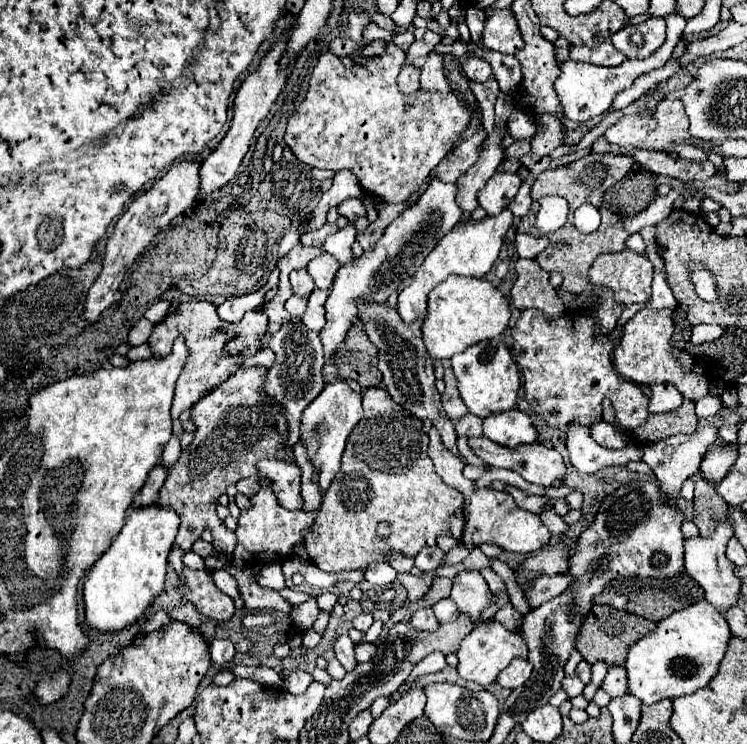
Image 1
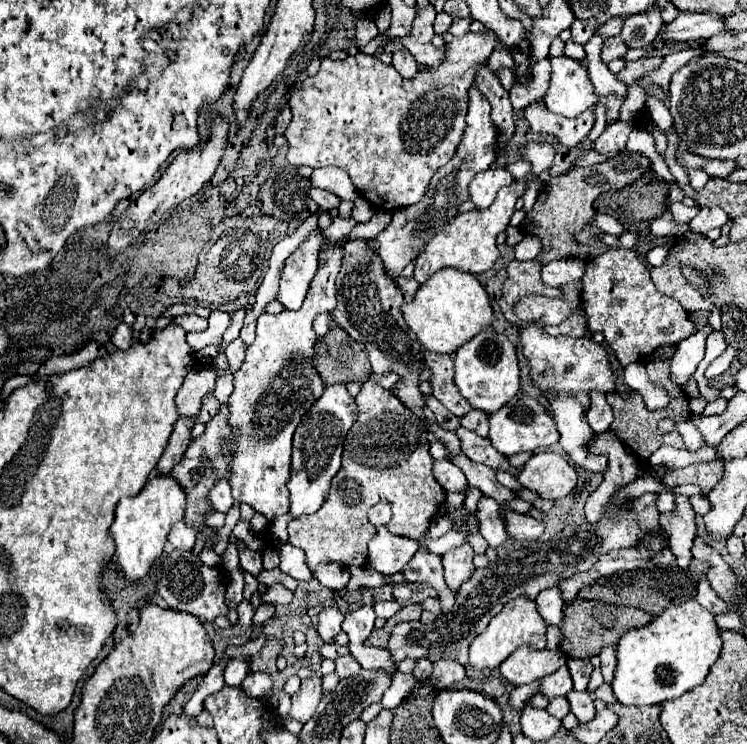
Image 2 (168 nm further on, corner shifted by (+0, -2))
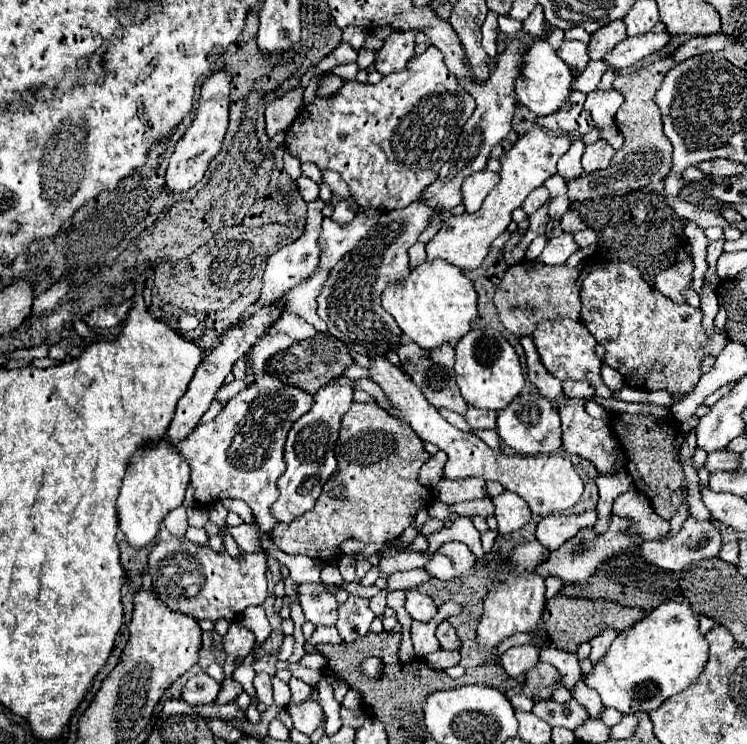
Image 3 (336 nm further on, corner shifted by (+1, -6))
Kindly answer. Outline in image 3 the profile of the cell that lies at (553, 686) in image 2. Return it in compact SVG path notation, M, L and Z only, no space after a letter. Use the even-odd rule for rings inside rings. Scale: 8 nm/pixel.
M539 662L537 668L527 672L527 680L525 680L525 694L531 696L535 690L539 688L555 688L555 682L559 682L561 676L557 672L557 668L553 668L547 662Z

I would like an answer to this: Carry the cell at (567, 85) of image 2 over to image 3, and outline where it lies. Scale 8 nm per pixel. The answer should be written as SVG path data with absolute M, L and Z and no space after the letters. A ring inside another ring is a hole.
M499 16L499 32L505 36L505 38L499 38L497 40L497 56L501 56L507 48L507 44L513 40L513 38L519 38L523 44L525 44L525 52L523 52L523 64L521 64L521 72L517 76L517 82L515 82L515 96L517 100L527 106L531 112L535 112L537 116L547 116L547 114L553 114L555 110L559 110L561 106L567 104L567 98L571 94L569 86L571 86L571 72L569 68L563 64L563 60L557 58L555 50L551 48L551 44L547 40L533 40L531 36L523 34L523 28L521 28L521 22L519 20L513 20L509 16Z

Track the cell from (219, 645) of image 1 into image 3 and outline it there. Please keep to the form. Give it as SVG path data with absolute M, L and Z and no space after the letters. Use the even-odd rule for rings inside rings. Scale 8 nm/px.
M199 672L195 676L191 676L185 686L183 686L183 700L189 702L191 706L197 706L197 704L205 704L205 702L215 702L217 694L219 694L219 684L209 678L207 674Z

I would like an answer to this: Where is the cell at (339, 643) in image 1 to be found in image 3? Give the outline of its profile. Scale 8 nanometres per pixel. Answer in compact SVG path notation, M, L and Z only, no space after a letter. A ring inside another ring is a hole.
M301 584L299 586L299 604L303 614L315 626L333 626L337 622L337 600L335 596L317 584Z

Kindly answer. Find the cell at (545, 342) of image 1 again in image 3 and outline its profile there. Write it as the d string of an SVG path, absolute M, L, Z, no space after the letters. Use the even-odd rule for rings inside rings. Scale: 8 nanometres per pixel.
M561 318L561 320L543 320L537 324L535 332L533 332L533 340L537 346L537 352L541 356L541 362L545 364L545 368L559 380L587 380L595 386L595 394L601 398L611 398L613 392L603 384L599 368L601 368L601 360L595 354L595 338L589 334L589 330L585 328L585 324L581 320L569 320L569 318Z

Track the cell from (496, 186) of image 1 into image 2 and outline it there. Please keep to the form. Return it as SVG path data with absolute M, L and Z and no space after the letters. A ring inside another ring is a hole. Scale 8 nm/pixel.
M492 166L486 172L480 172L478 176L474 176L474 180L470 182L470 200L476 204L476 208L484 210L494 202L498 190L512 182L514 178L506 168Z

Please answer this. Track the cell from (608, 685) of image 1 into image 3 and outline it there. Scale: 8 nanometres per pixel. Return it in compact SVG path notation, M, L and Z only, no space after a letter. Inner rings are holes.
M607 628L605 632L601 632L601 634L597 634L593 640L591 640L591 662L593 664L597 664L603 656L605 656L605 652L607 652L607 648L611 646L611 642L617 638L617 630L613 630L613 628Z

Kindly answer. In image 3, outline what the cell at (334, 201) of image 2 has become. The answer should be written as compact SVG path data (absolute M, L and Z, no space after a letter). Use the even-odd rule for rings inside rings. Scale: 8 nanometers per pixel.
M301 174L295 184L297 184L297 188L299 188L305 202L311 202L311 200L319 198L319 186L311 178L307 178L305 174Z

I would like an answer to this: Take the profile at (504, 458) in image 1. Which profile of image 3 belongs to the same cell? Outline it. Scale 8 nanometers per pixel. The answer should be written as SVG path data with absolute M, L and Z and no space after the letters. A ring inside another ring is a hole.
M369 356L367 366L369 378L385 392L393 416L409 424L411 430L425 442L439 446L447 454L447 464L443 468L445 480L461 478L481 478L499 482L505 490L519 494L531 508L535 516L549 516L575 506L583 494L583 480L573 470L571 462L563 456L507 456L501 450L491 450L481 438L469 432L461 432L451 426L435 406L427 402L423 392L411 382L411 378L395 364L383 356Z

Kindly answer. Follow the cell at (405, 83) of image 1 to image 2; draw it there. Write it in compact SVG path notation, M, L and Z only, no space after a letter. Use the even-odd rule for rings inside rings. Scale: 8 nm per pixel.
M406 50L394 52L392 66L402 74L402 78L414 78L418 74L418 64L416 64L414 56L410 56L410 52L406 52Z

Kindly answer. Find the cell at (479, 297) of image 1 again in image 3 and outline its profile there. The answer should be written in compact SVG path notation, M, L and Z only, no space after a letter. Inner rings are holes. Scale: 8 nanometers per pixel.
M445 260L423 262L421 266L409 268L409 276L405 280L391 282L383 290L381 304L401 326L403 334L427 350L459 340L471 330L471 324L477 318L477 292L473 282L465 278L457 266Z

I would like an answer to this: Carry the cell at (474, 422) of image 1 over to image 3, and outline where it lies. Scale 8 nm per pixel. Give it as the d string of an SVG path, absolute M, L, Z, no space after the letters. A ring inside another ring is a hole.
M469 408L465 414L465 420L473 428L495 428L497 412L495 410L483 410L483 408Z

